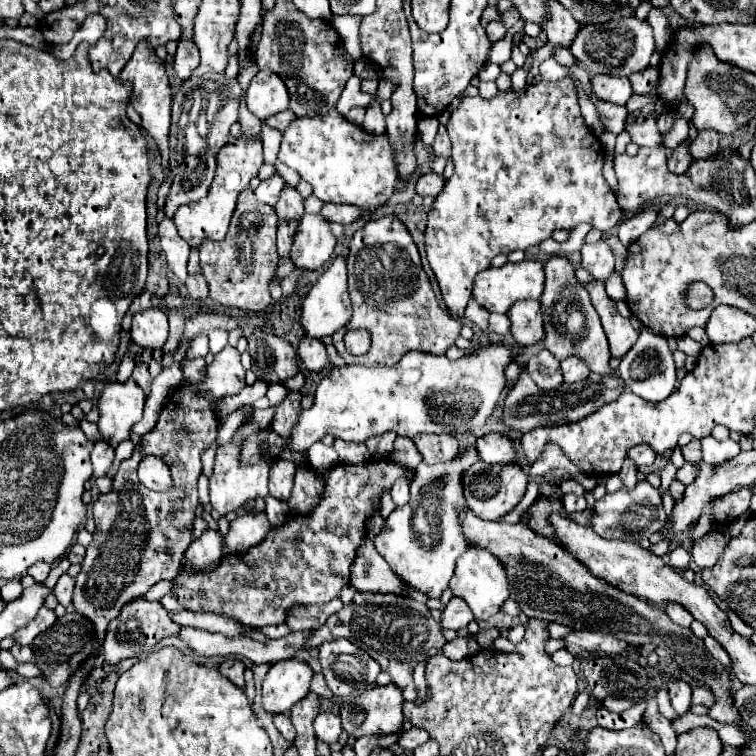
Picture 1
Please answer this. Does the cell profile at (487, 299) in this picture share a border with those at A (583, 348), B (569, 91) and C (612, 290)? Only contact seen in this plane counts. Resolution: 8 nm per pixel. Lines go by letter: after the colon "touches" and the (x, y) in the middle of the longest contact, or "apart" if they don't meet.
A: touches (543, 282)
B: touches (474, 279)
C: apart

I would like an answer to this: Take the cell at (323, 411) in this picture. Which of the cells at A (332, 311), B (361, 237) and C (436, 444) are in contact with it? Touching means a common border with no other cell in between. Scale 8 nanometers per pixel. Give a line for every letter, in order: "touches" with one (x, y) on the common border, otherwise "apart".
A: apart
B: touches (398, 361)
C: touches (433, 433)

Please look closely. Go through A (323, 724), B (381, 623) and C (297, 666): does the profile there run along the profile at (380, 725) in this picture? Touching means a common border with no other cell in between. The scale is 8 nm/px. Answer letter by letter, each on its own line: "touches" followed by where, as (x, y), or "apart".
A: touches (340, 720)
B: touches (400, 690)
C: apart

